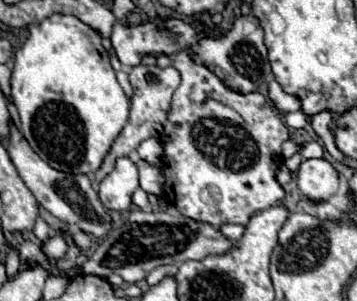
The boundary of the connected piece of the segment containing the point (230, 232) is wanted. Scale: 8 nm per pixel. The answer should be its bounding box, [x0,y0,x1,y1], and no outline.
[220,224,244,242]

